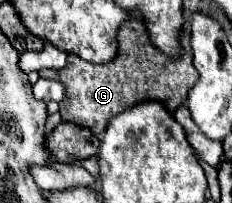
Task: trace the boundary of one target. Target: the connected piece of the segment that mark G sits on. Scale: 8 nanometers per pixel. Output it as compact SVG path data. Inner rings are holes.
M130 18L118 32L120 52L114 62L92 64L76 54L68 54L68 64L62 70L40 70L40 78L54 78L64 82L68 94L60 102L60 114L64 122L92 130L94 136L102 136L108 120L126 108L156 100L168 106L168 112L174 114L178 106L184 104L188 90L198 82L198 70L192 64L192 46L190 32L184 30L180 38L180 54L170 58L150 42L150 34L144 18Z

